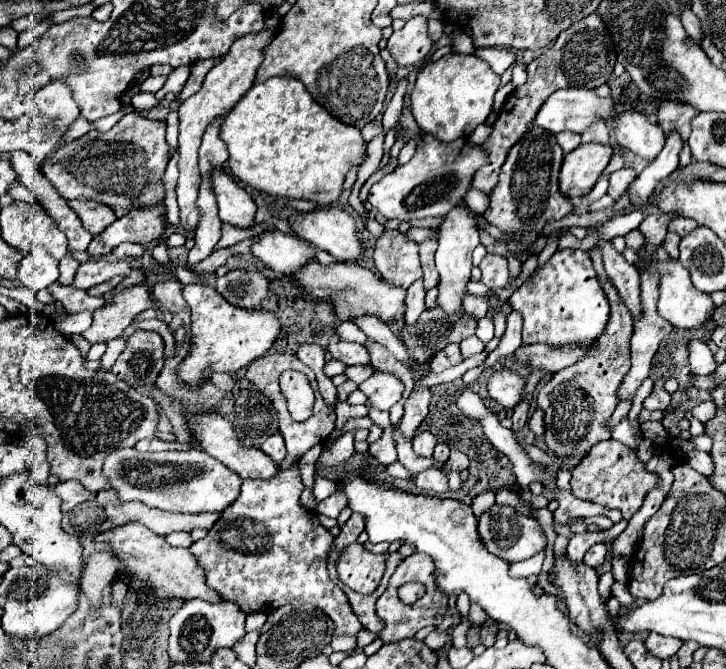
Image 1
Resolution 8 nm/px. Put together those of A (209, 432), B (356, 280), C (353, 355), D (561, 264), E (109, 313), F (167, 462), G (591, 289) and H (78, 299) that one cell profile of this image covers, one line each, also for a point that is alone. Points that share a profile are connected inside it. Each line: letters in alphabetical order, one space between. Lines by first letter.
A
B
C
D G
E
F
H

